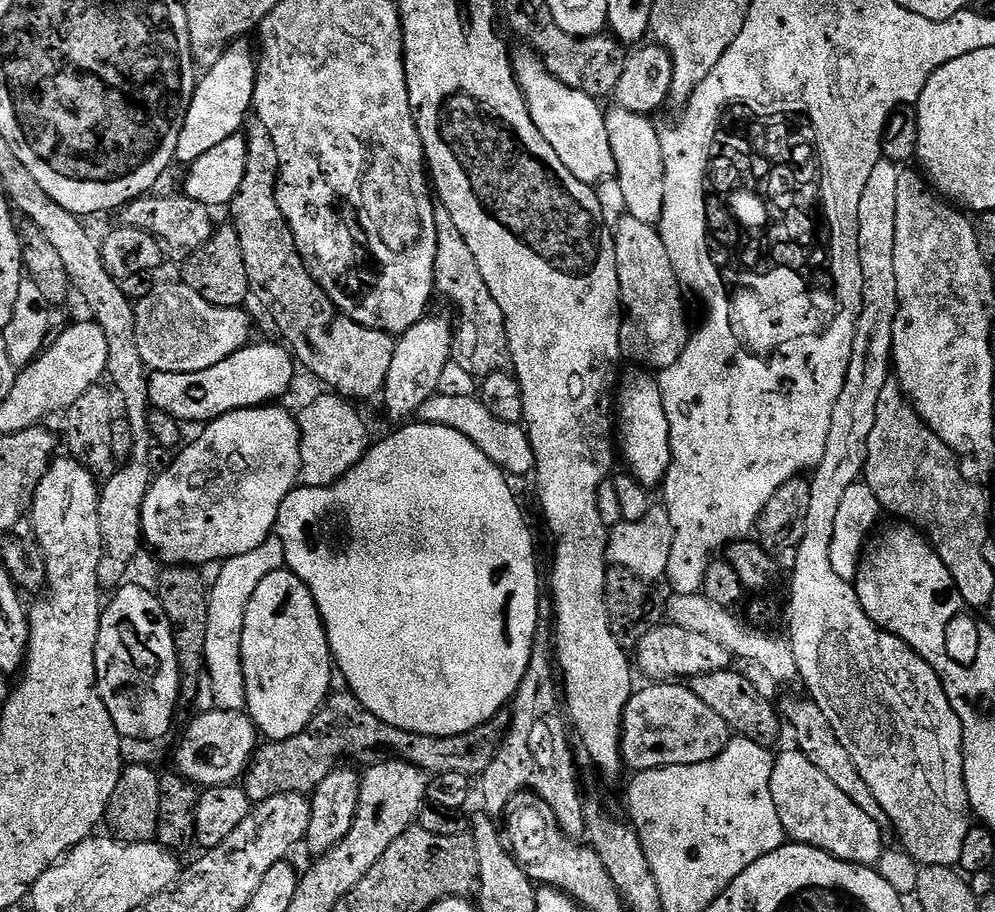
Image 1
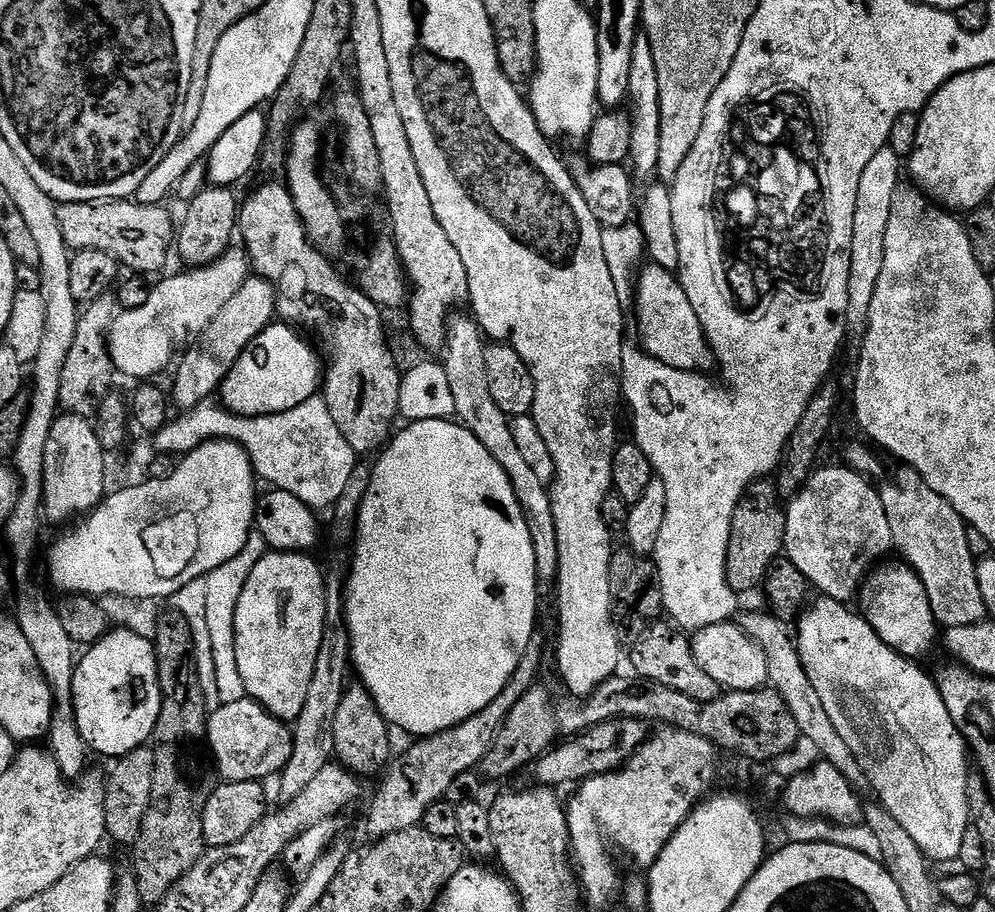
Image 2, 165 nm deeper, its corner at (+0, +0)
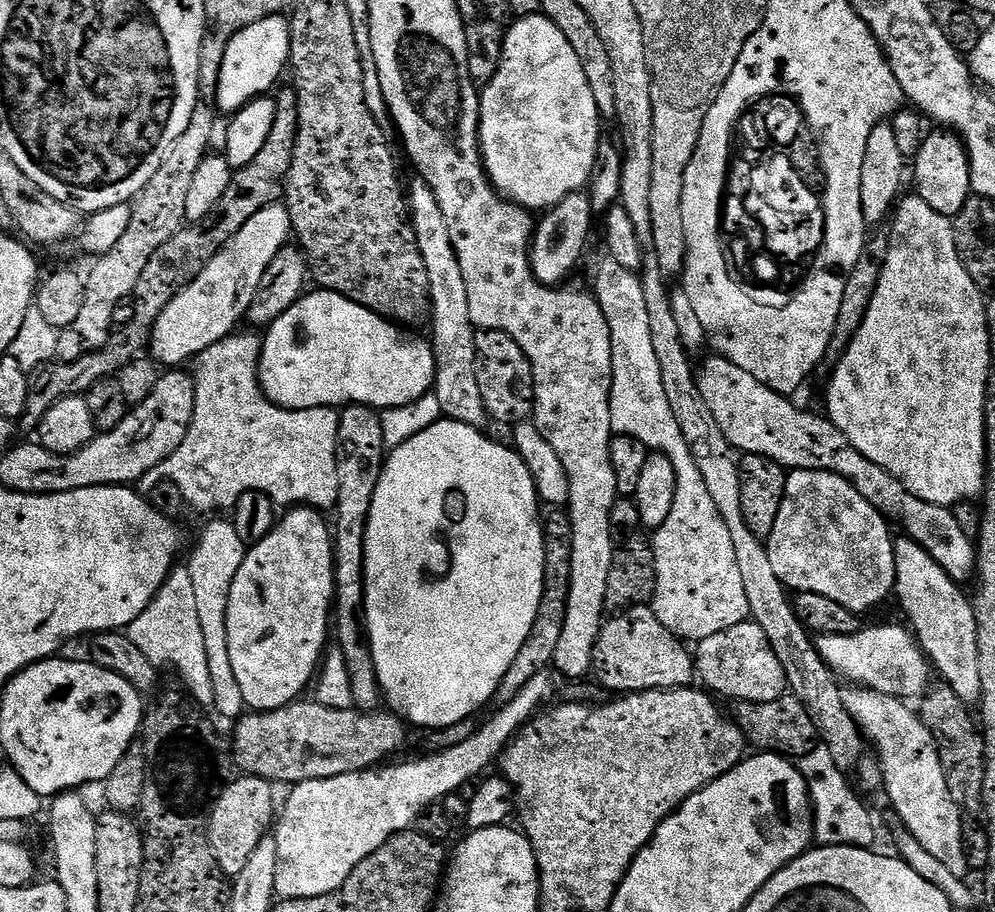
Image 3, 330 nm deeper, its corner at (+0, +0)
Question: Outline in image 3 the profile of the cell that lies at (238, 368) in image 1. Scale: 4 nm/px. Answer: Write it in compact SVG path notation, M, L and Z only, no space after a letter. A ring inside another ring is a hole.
M327 290L315 291L309 291L307 294L301 296L297 304L290 306L290 310L286 310L286 314L282 314L271 324L267 329L268 337L266 335L263 337L258 371L260 373L261 388L264 391L264 395L268 397L268 400L272 404L276 405L277 408L289 408L291 412L310 410L311 408L335 408L340 410L345 406L351 406L353 404L362 404L366 408L377 410L387 410L397 408L398 406L406 406L418 398L429 395L433 391L436 383L436 353L432 351L431 343L425 337L423 340L420 334L409 335L401 325L393 324L392 321L374 314L366 306L362 306L342 294Z

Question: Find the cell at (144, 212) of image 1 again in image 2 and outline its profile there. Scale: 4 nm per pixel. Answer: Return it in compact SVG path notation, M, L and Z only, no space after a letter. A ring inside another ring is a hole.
M135 199L91 200L60 204L56 209L58 222L62 228L62 238L69 249L76 252L98 250L114 257L136 274L160 272L168 264L168 251L174 248L174 220L159 204L144 205Z

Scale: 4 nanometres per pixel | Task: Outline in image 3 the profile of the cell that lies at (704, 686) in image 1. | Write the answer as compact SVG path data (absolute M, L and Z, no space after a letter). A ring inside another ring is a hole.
M641 606L617 616L617 620L609 619L601 627L592 655L594 676L605 689L616 692L612 694L631 694L686 688L693 683L697 675L693 653L684 649L685 641L658 622L651 607Z

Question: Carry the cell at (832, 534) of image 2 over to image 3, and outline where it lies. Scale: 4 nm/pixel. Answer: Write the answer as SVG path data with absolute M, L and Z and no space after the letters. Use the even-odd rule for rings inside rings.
M792 470L787 477L784 501L774 530L766 537L774 574L778 574L784 587L793 593L822 594L822 598L831 598L838 606L846 606L846 610L857 614L865 614L878 607L887 596L891 597L896 586L896 545L884 515L870 506L852 483L833 472Z

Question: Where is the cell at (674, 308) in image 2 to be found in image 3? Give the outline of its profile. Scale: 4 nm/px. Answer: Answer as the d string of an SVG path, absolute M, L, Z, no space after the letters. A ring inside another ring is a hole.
M713 354L704 365L699 365L696 381L706 406L710 406L710 414L714 414L714 422L718 422L718 426L722 426L722 434L726 434L726 438L732 443L732 447L737 453L765 456L778 462L785 470L818 470L819 472L833 472L835 476L841 476L843 480L852 483L858 490L858 494L862 494L866 498L866 502L870 502L870 506L878 509L889 521L900 520L901 526L908 531L905 532L907 539L922 545L934 558L934 562L938 562L938 566L942 566L942 570L946 570L950 579L965 582L964 580L971 581L975 577L976 545L973 537L964 533L959 518L954 514L955 511L946 506L938 506L934 502L926 502L922 498L910 494L910 490L906 490L906 486L902 486L902 482L898 482L898 478L894 478L894 474L882 470L882 466L870 462L870 458L866 458L866 454L854 450L850 438L846 438L846 434L842 434L842 430L838 430L838 426L834 426L831 420L823 415L820 415L821 417L811 416L808 412L799 412L788 401L791 399L785 393L770 390L770 386L758 382L758 378L754 378L754 374L746 374L746 370L742 370L742 366L734 366L734 362L730 362L719 354Z

